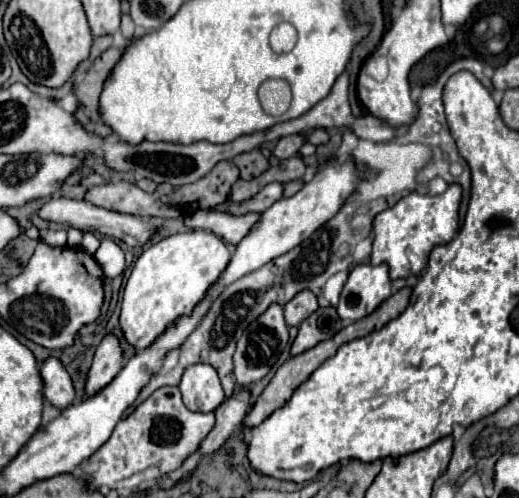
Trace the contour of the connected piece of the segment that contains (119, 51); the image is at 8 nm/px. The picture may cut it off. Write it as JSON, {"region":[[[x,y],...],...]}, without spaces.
{"region":[[[108,48],[102,52],[94,66],[88,70],[86,78],[76,86],[76,94],[80,98],[80,108],[74,112],[74,116],[84,124],[84,128],[92,134],[110,138],[114,132],[100,120],[100,92],[104,86],[104,80],[108,78],[108,72],[120,62],[120,56],[124,56],[124,48]]]}

